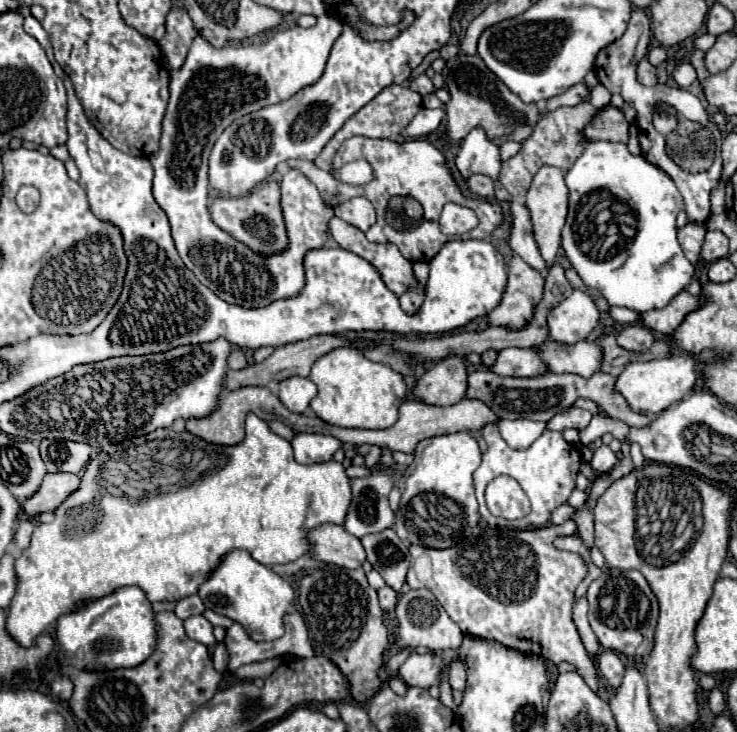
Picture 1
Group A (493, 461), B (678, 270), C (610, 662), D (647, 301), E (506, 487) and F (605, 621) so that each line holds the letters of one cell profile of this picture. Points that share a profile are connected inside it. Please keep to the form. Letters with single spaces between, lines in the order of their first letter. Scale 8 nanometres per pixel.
A
B D
C
E
F

